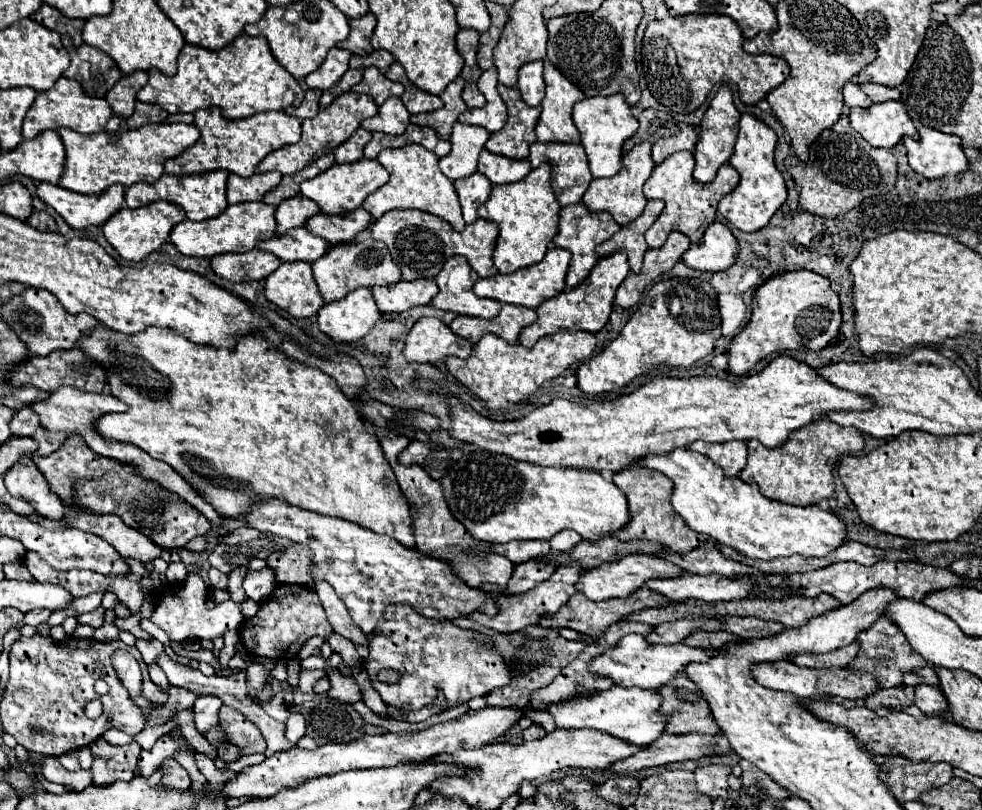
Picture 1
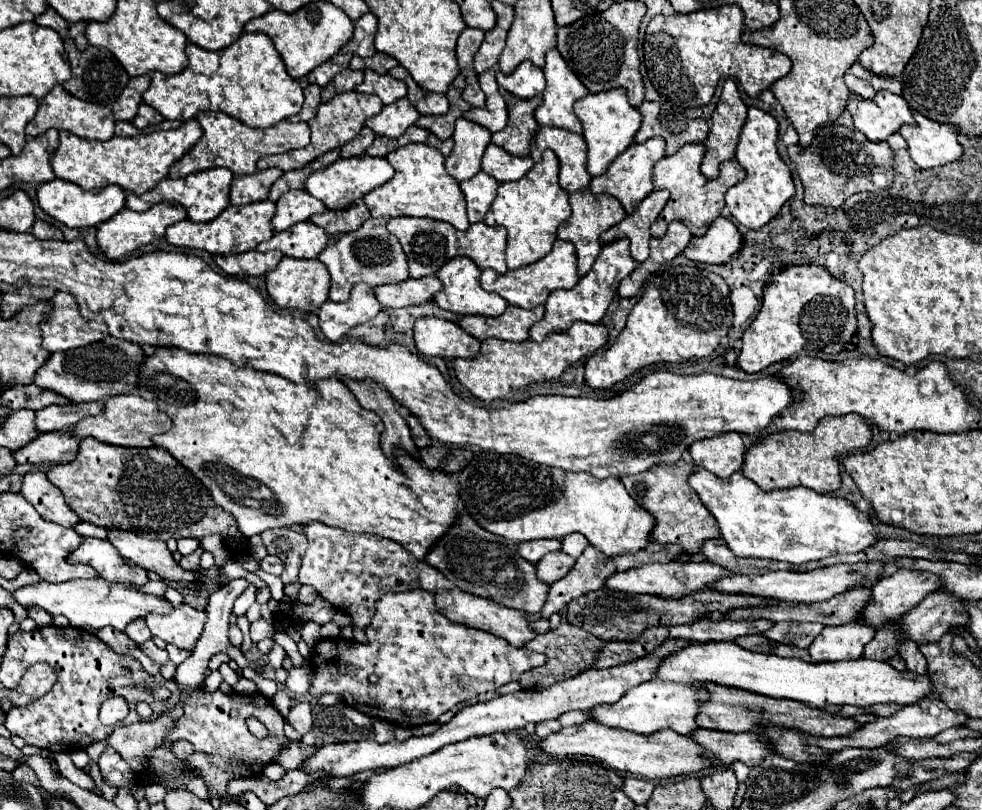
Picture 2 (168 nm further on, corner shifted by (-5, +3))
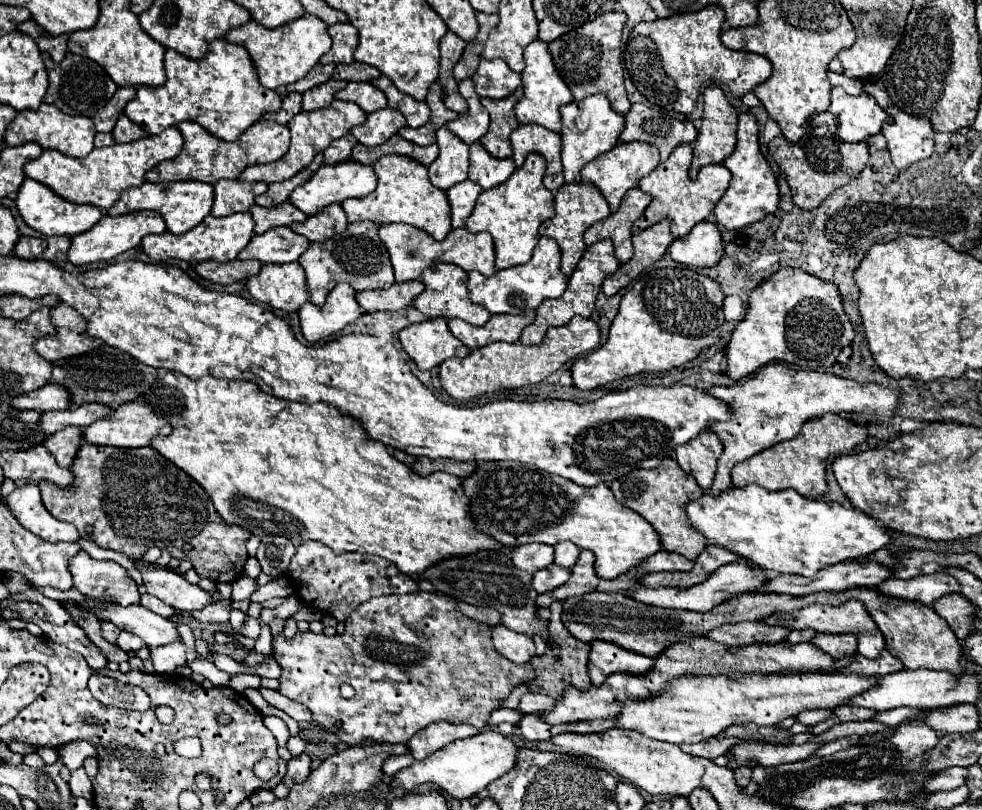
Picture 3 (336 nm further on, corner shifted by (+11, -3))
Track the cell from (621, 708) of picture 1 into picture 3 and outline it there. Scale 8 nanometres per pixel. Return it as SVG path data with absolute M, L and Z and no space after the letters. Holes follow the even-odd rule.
M750 674L746 678L726 678L726 676L702 676L702 678L676 678L666 682L658 696L650 696L646 700L628 698L622 702L620 712L614 716L616 728L620 730L634 730L654 740L664 740L672 744L696 744L704 738L718 736L724 728L732 724L756 724L756 726L774 726L780 724L788 716L796 716L804 710L812 708L836 708L844 704L848 698L864 692L868 686L874 686L874 676L858 676L858 674L794 674L794 676L760 676Z

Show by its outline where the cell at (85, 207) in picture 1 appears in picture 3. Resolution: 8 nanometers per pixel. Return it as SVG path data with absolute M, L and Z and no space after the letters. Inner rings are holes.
M26 178L22 188L18 190L16 206L18 206L18 212L24 218L24 222L32 230L36 230L44 236L62 236L62 234L64 236L76 236L76 234L82 234L88 228L92 228L104 214L98 206L92 206L92 204L72 204L72 202L60 198L56 192L52 192L52 188L40 184L36 180L30 180L30 178Z

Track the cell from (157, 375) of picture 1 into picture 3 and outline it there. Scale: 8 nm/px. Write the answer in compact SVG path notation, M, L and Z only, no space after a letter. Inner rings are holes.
M168 370L168 378L158 378L150 394L144 394L142 400L152 406L152 410L166 418L172 424L172 434L152 438L150 446L160 452L164 458L168 458L172 464L176 464L180 470L188 472L200 486L204 486L206 494L210 496L214 508L222 516L222 520L230 526L242 526L254 536L286 536L290 538L296 546L306 542L306 540L318 540L326 546L330 546L336 554L342 552L362 552L362 554L378 554L398 566L400 572L404 574L418 574L420 570L428 568L436 558L450 558L450 556L464 556L472 554L478 550L500 550L498 542L492 542L486 534L480 534L474 526L472 520L468 518L468 498L464 498L464 490L460 490L460 478L446 474L446 472L434 472L430 476L418 476L414 474L406 464L398 462L382 442L370 440L370 436L362 430L356 418L350 418L348 414L342 414L336 410L336 406L328 406L328 402L316 402L313 405L276 398L272 394L262 392L256 384L246 382L246 380L218 380L212 374L204 374L198 380L192 380L180 372Z

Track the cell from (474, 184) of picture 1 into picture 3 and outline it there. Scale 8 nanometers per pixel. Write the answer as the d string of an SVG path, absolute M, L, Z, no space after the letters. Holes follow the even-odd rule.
M464 180L446 190L450 206L452 206L452 228L462 228L466 224L480 192L482 192L480 186L476 186L472 180Z

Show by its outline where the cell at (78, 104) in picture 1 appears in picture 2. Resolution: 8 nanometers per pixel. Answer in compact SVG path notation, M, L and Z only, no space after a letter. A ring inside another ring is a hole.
M56 86L56 88L52 88L52 92L48 92L48 96L44 96L40 100L36 116L26 126L26 134L34 138L34 136L44 134L50 128L56 128L56 130L66 130L66 132L70 132L74 136L80 136L80 138L102 140L104 142L104 140L110 140L114 136L114 124L116 124L116 120L114 120L110 108L72 98L62 86Z

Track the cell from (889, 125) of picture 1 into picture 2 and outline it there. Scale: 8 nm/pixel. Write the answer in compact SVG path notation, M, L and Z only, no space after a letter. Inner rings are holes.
M876 92L872 100L850 94L846 110L852 114L856 130L872 142L886 140L890 134L898 132L902 124L914 124L908 104L902 96L892 92Z

